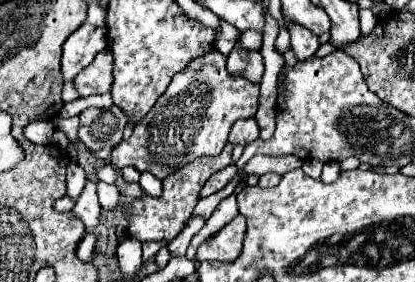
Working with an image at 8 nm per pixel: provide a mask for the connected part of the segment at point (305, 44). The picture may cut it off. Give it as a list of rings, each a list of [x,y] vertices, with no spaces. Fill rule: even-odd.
[[[292,25],[290,27],[290,37],[292,37],[292,49],[294,49],[294,53],[296,53],[296,57],[300,61],[312,57],[320,47],[318,35],[310,33],[308,29],[304,29],[300,25]]]

